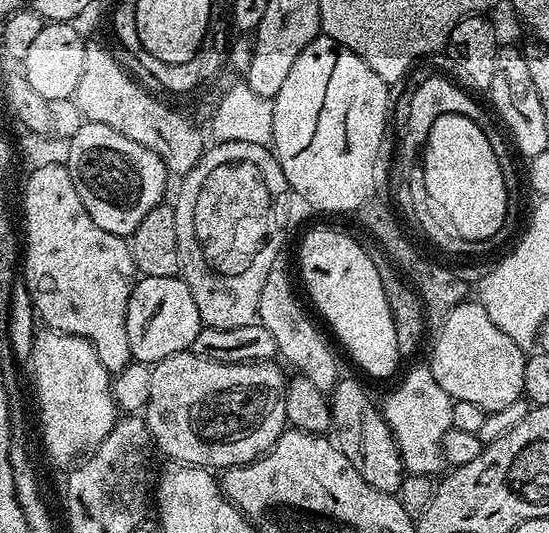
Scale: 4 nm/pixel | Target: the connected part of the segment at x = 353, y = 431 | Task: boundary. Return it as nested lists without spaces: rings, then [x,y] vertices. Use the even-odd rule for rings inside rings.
[[[346,376],[334,386],[328,400],[332,437],[338,450],[346,456],[348,463],[352,463],[352,467],[356,467],[356,471],[360,471],[360,475],[364,475],[367,483],[376,487],[376,491],[397,494],[404,476],[400,451],[376,401],[374,405],[373,399],[356,378]]]

